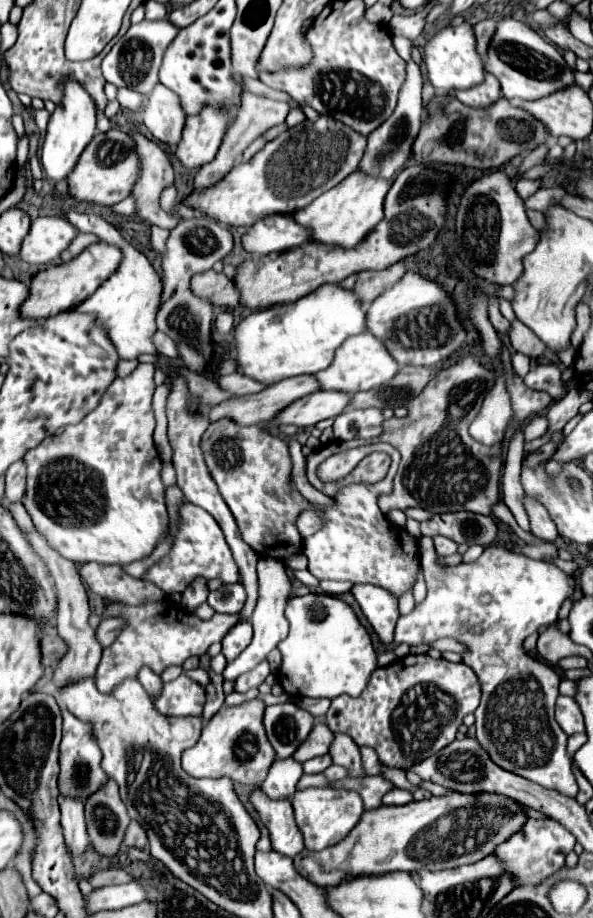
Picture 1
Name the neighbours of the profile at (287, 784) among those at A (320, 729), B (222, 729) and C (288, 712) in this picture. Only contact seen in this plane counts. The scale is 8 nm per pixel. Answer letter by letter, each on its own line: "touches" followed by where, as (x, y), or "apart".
A: touches (296, 760)
B: touches (267, 773)
C: touches (284, 759)

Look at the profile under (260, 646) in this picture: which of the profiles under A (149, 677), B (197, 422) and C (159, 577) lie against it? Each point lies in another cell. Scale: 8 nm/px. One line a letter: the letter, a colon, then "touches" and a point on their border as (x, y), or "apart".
A: apart
B: touches (256, 599)
C: apart

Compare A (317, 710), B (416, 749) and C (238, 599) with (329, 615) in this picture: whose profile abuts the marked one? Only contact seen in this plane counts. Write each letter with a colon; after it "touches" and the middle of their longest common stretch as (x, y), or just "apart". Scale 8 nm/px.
A: touches (313, 697)
B: touches (361, 690)
C: apart

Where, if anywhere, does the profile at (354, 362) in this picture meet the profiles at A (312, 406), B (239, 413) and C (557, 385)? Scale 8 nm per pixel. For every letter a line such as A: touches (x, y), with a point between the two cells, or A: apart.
A: touches (337, 389)
B: touches (318, 381)
C: apart

